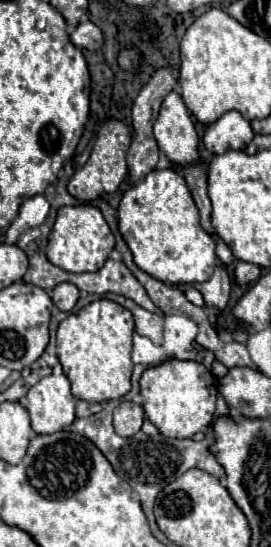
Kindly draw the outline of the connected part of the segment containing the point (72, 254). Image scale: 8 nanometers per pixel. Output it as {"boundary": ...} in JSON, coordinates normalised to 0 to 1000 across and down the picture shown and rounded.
{"boundary":[[[332,373],[236,377],[214,384],[207,410],[177,431],[170,468],[192,483],[244,497],[354,497],[384,486],[391,472],[421,457],[421,428],[406,424],[376,388]]]}

